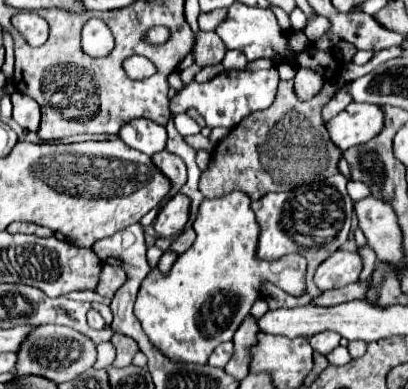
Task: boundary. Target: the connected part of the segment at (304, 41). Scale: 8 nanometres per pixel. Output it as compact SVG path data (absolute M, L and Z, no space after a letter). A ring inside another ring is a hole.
M294 31L289 36L289 49L291 49L291 51L302 51L307 48L309 44L309 39L300 31Z

